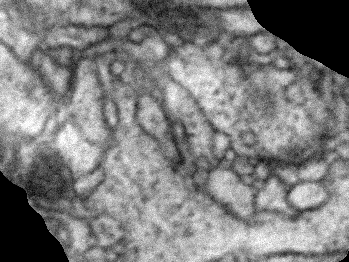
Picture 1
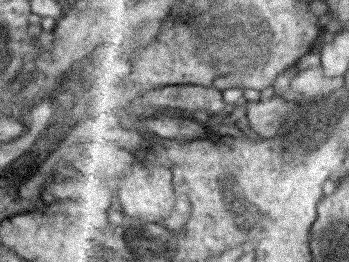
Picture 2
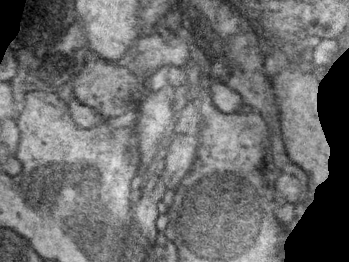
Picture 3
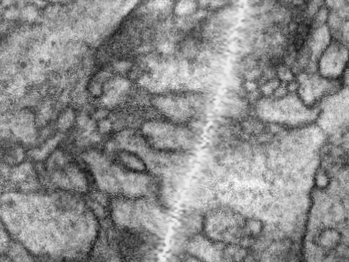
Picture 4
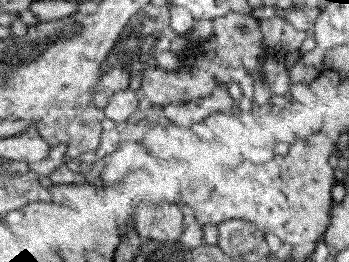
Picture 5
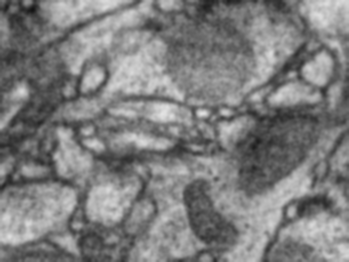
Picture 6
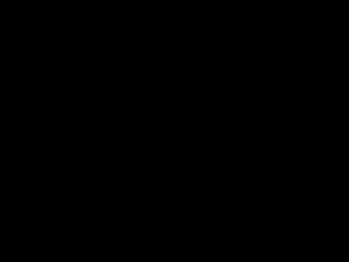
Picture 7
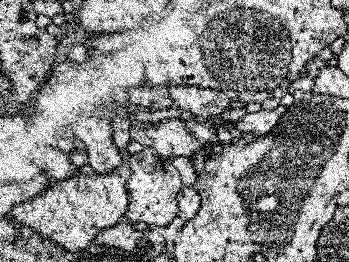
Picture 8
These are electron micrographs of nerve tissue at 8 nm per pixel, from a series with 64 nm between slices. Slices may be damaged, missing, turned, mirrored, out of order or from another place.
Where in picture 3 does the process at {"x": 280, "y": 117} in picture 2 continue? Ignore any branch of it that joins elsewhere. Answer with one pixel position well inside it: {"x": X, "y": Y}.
{"x": 145, "y": 214}

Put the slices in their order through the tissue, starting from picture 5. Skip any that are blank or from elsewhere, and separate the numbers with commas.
5, 4, 1, 2, 6, 3, 8

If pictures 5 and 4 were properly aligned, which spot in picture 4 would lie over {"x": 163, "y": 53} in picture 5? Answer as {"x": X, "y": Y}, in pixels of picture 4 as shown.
{"x": 165, "y": 44}

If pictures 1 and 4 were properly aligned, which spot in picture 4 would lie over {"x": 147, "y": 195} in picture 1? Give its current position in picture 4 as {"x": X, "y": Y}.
{"x": 222, "y": 174}

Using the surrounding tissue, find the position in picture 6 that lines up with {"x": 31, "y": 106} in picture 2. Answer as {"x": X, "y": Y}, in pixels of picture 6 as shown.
{"x": 9, "y": 87}

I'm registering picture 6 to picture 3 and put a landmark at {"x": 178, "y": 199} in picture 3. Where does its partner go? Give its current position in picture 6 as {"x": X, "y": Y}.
{"x": 200, "y": 102}

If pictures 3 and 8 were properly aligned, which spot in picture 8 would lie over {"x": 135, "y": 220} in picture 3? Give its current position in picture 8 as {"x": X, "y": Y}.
{"x": 275, "y": 130}

